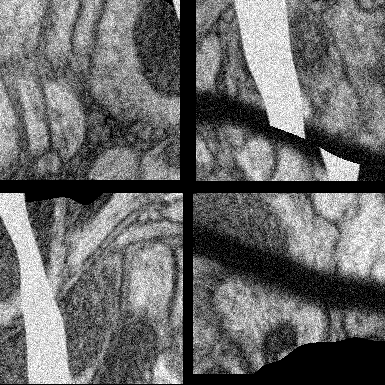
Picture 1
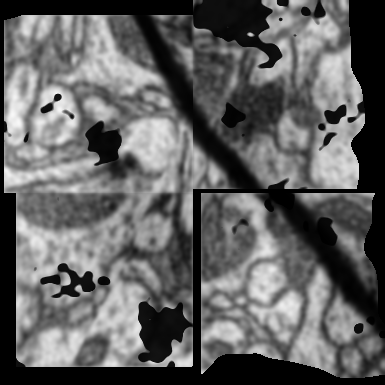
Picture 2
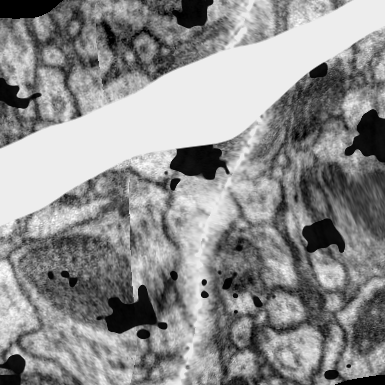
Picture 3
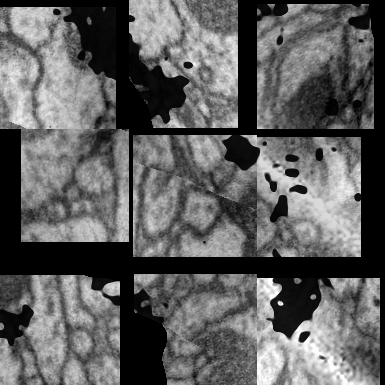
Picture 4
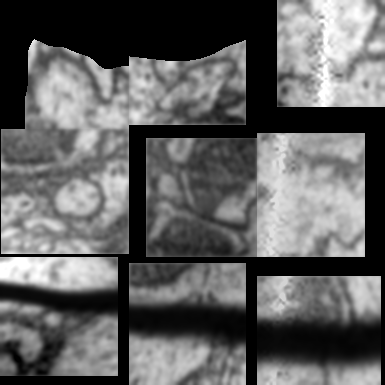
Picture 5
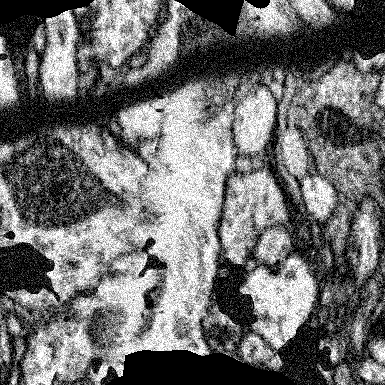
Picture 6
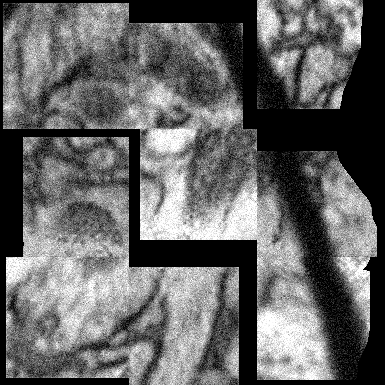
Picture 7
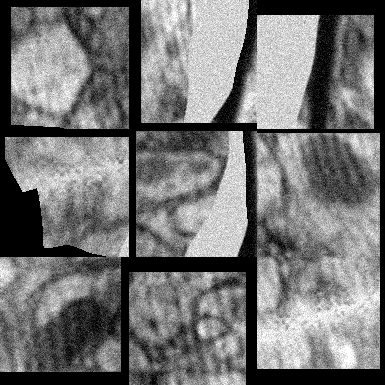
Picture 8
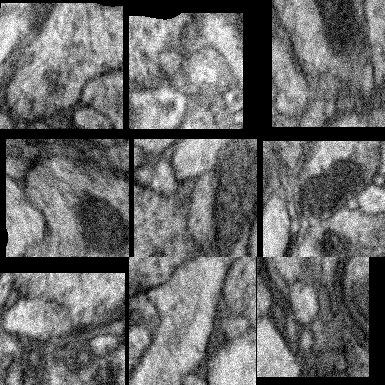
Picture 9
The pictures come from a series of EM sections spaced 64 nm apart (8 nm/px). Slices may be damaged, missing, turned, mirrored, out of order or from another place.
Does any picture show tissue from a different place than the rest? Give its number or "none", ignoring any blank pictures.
5

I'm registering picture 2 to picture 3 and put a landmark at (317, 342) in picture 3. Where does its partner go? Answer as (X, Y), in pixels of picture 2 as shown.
(300, 300)

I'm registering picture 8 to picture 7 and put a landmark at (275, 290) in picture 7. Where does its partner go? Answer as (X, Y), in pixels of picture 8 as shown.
(36, 19)

